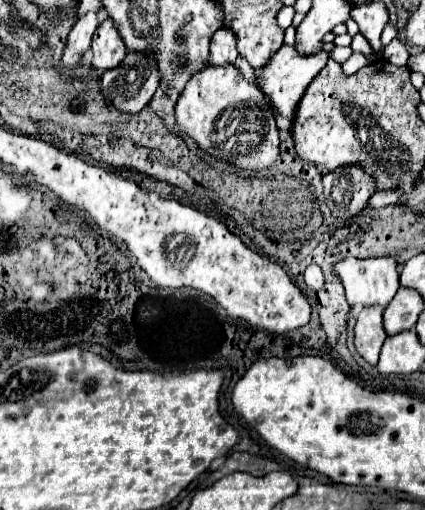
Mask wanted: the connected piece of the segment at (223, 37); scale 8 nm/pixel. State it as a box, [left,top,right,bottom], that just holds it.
[208,29,238,65]

